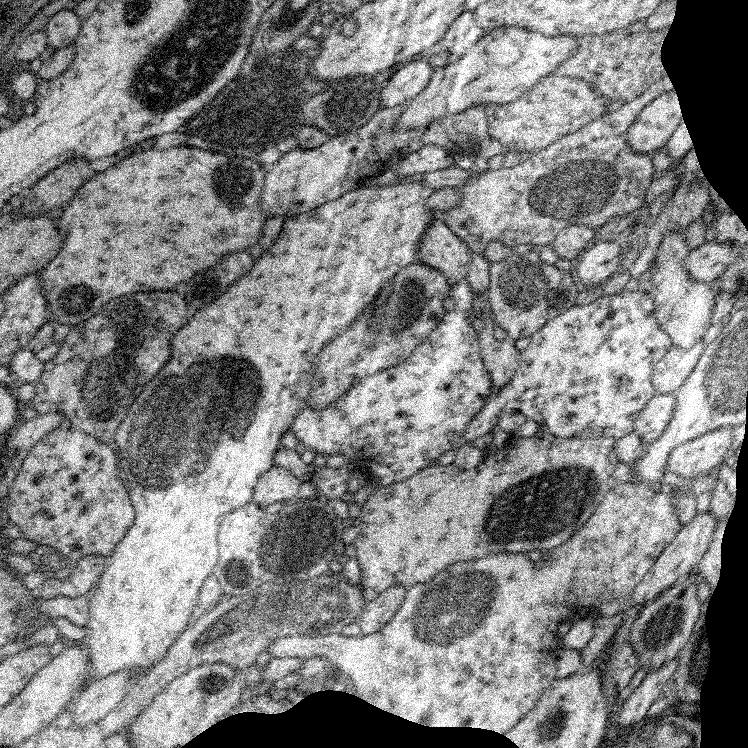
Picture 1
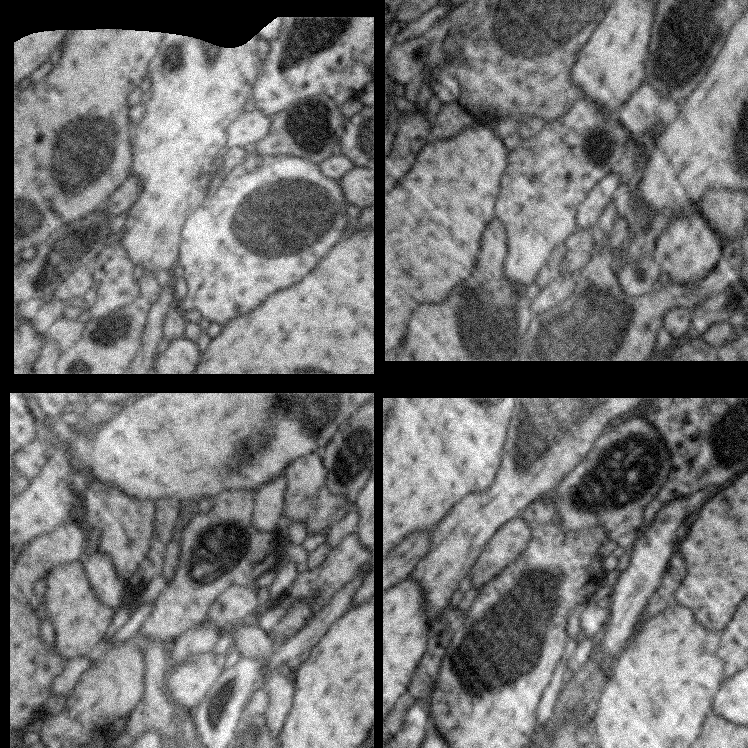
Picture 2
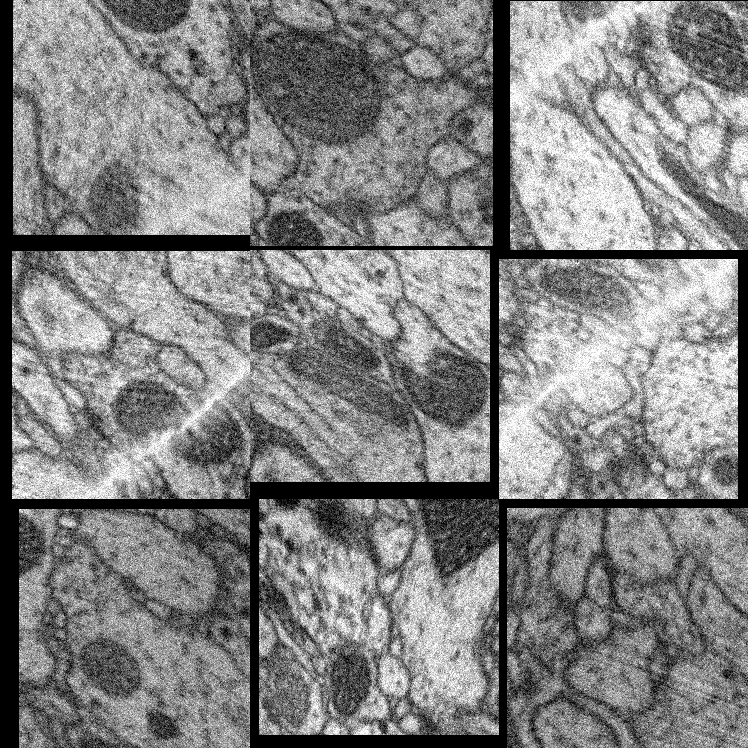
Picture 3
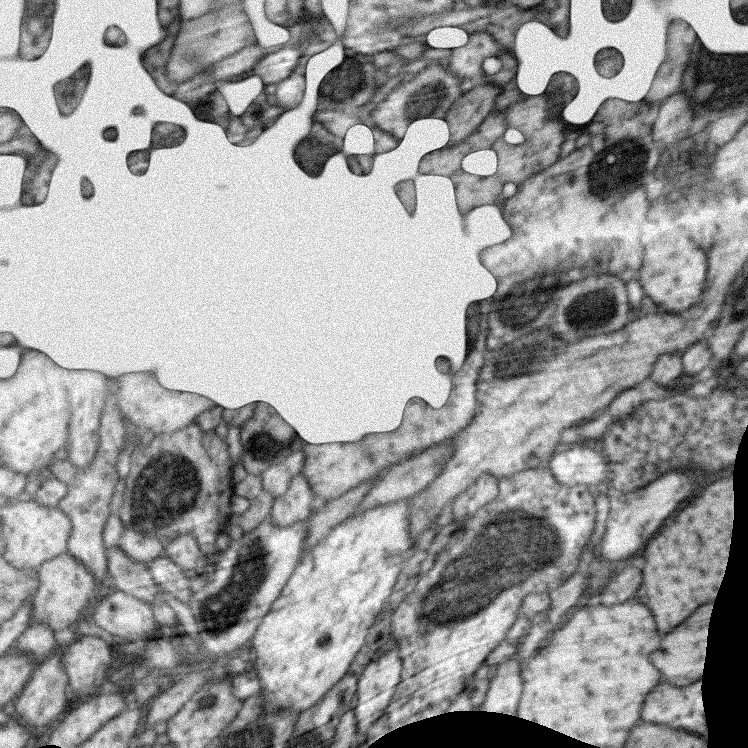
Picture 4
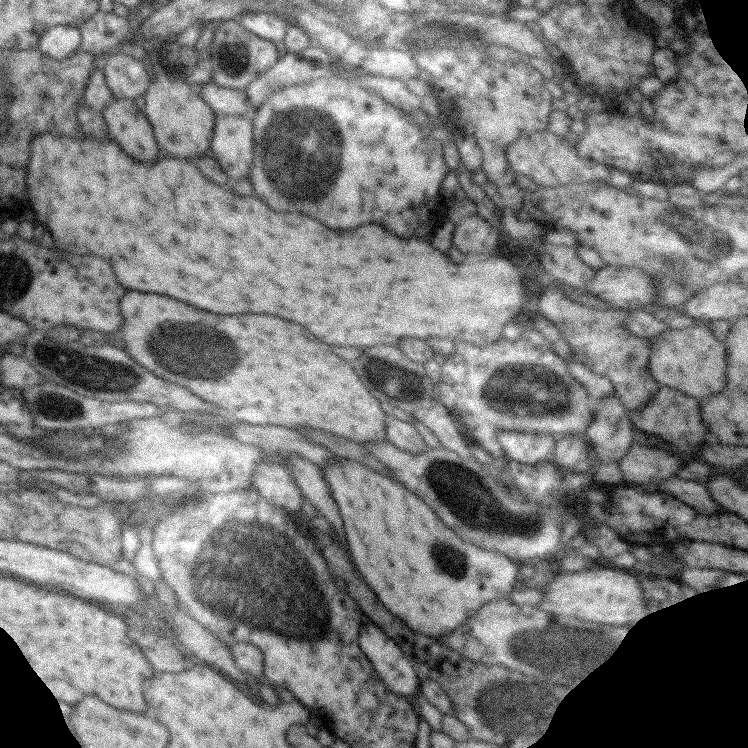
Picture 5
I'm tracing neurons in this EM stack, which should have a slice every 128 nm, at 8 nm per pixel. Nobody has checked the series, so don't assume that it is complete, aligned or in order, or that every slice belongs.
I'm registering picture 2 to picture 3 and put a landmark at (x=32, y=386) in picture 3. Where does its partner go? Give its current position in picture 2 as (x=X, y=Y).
(x=666, y=532)

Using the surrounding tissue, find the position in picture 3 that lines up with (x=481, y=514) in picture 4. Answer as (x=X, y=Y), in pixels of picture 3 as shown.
(x=168, y=371)

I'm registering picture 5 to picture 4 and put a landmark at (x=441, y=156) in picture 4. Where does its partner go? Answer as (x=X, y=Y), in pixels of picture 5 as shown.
(x=174, y=186)

